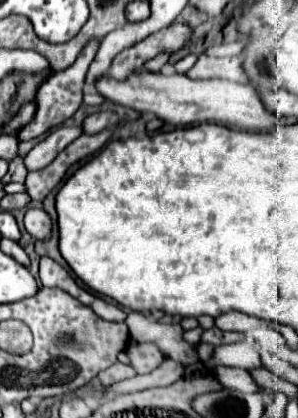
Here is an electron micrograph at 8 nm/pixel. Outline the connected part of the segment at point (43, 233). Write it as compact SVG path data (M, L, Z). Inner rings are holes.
M27 208L25 230L37 240L49 238L49 234L51 234L51 218L49 218L49 214L43 208Z

